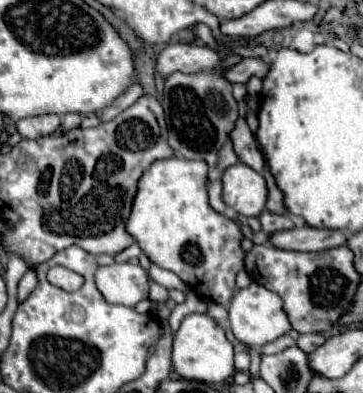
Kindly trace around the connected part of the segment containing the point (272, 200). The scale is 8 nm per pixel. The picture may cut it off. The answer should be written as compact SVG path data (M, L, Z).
M265 162L261 174L263 174L263 178L265 178L265 182L267 182L267 190L269 190L269 196L267 196L267 204L265 204L265 208L267 208L269 212L273 212L273 214L287 214L287 210L285 210L285 206L283 206L283 196L281 196L279 188L277 188L273 176L269 174L267 162Z

